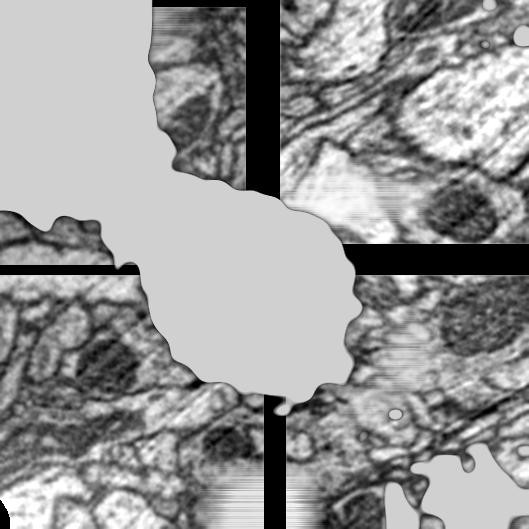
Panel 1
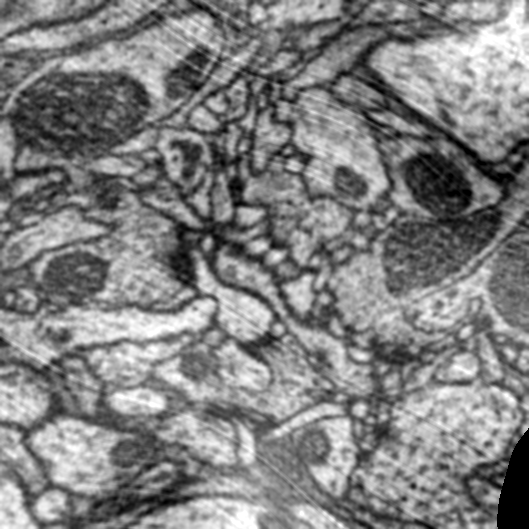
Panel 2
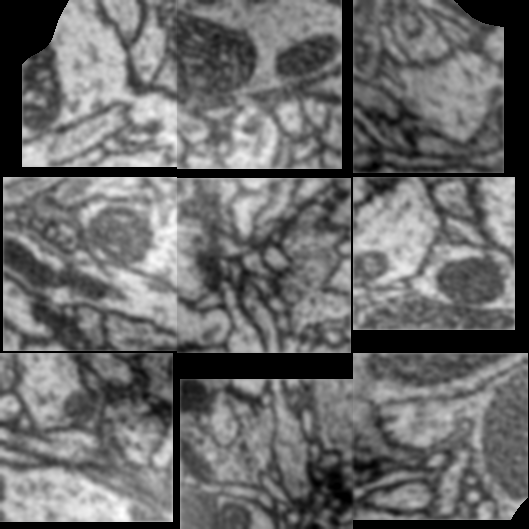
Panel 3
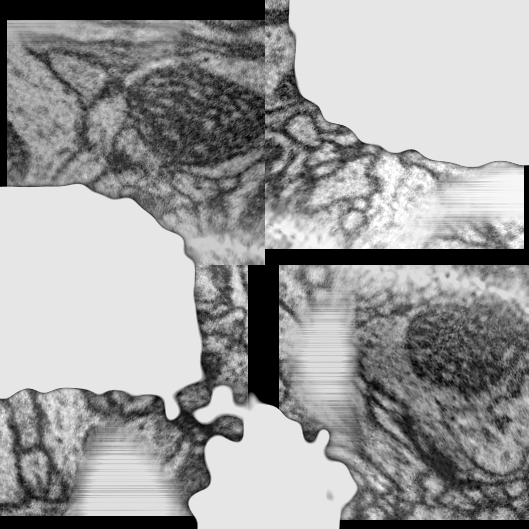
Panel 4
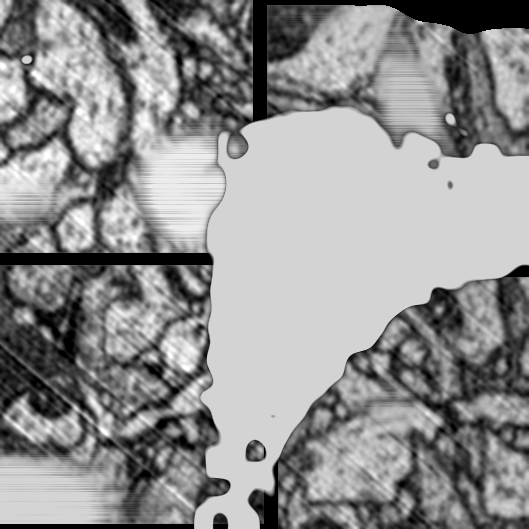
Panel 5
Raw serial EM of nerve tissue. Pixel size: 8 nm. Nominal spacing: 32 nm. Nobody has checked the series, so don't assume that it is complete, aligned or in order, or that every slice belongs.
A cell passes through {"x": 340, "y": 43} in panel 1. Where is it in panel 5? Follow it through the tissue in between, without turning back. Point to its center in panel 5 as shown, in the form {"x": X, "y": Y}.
{"x": 515, "y": 486}

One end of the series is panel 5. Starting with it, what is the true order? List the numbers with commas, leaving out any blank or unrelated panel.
5, 4, 2, 3, 1

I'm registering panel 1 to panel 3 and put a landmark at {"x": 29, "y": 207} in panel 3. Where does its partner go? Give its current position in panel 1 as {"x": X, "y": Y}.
{"x": 25, "y": 393}

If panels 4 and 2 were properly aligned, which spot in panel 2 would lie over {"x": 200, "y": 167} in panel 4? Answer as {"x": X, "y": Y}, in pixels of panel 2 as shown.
{"x": 117, "y": 148}

